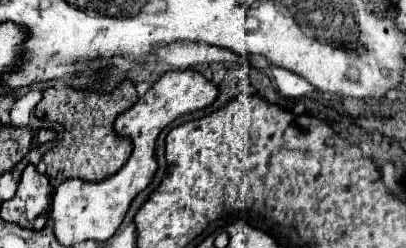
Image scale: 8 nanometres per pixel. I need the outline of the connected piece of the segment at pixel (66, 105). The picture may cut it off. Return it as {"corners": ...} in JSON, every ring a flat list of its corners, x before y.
{"corners":[[124,80,114,92,82,92,74,88,48,88,36,106,38,116,60,122,64,126,64,138,60,144,44,154,46,176,54,186,68,178,80,178,86,182,100,182,116,174,132,154,132,140,122,138,114,132,114,120,118,114,134,106,138,94,130,80]]}

